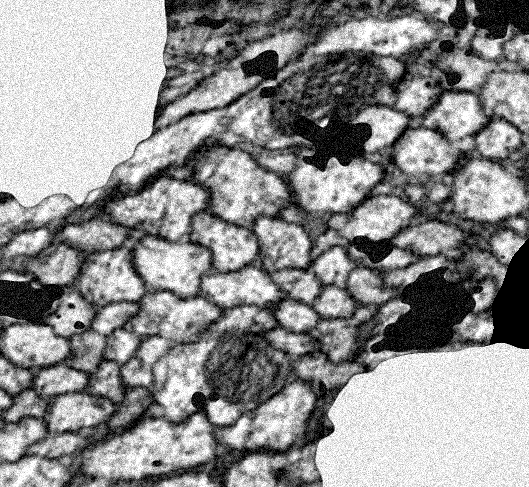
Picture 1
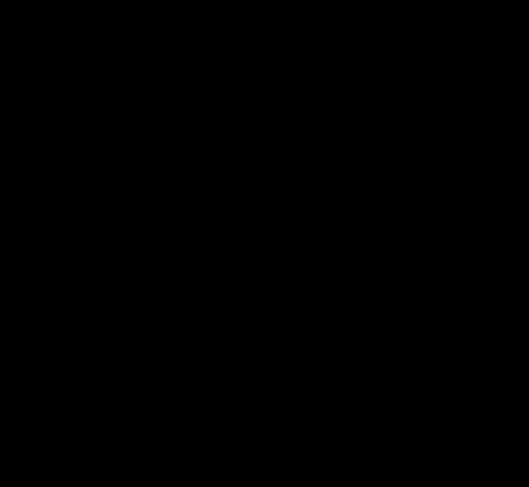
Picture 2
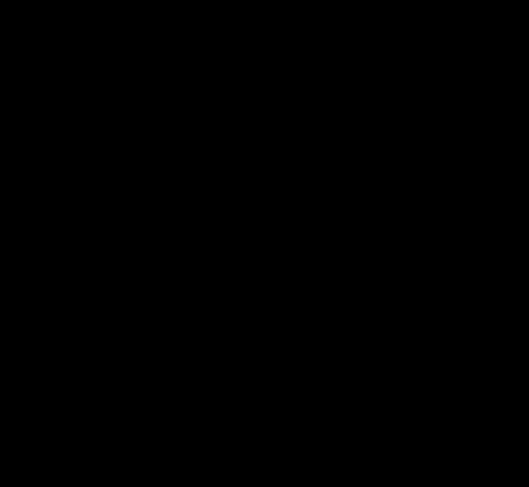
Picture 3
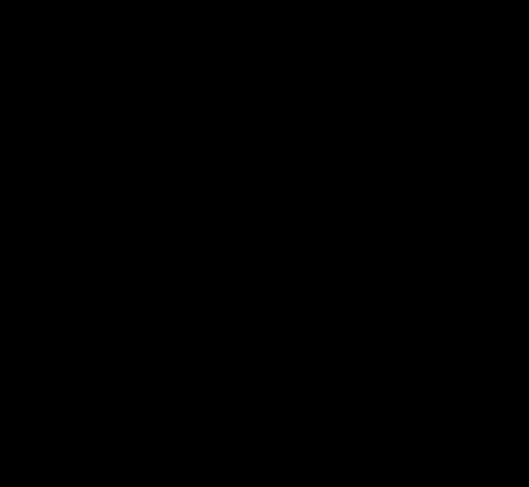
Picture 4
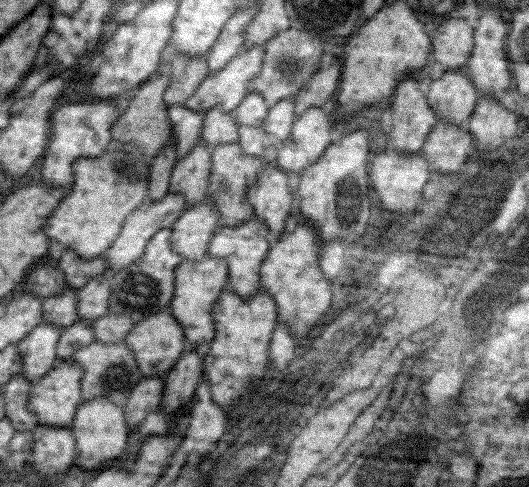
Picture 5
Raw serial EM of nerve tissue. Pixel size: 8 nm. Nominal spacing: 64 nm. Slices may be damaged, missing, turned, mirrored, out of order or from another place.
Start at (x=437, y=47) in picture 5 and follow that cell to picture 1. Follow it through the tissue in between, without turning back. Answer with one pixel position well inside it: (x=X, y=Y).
(x=497, y=140)

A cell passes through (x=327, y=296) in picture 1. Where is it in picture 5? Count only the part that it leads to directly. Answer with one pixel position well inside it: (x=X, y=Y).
(x=218, y=127)

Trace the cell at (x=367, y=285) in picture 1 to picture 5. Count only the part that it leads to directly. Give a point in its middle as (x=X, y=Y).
(x=252, y=112)

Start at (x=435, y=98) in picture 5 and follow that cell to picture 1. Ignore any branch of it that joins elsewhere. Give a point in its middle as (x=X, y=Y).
(x=452, y=115)

